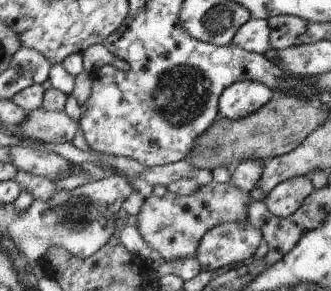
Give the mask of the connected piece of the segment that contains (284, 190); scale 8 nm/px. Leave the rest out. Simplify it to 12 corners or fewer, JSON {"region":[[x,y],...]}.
{"region":[[311,175],[278,183],[264,197],[269,211],[292,216],[315,192]]}

